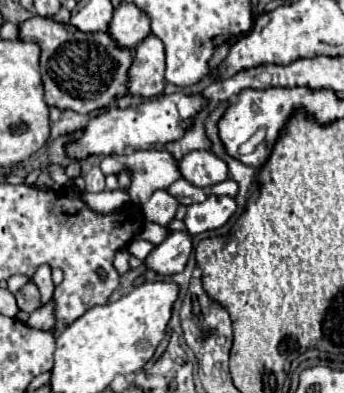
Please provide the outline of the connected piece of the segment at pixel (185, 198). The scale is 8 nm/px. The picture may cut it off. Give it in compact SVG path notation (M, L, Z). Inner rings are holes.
M178 179L168 187L168 193L176 197L182 205L192 205L192 203L202 203L206 199L206 191L200 187L190 185L186 179Z

